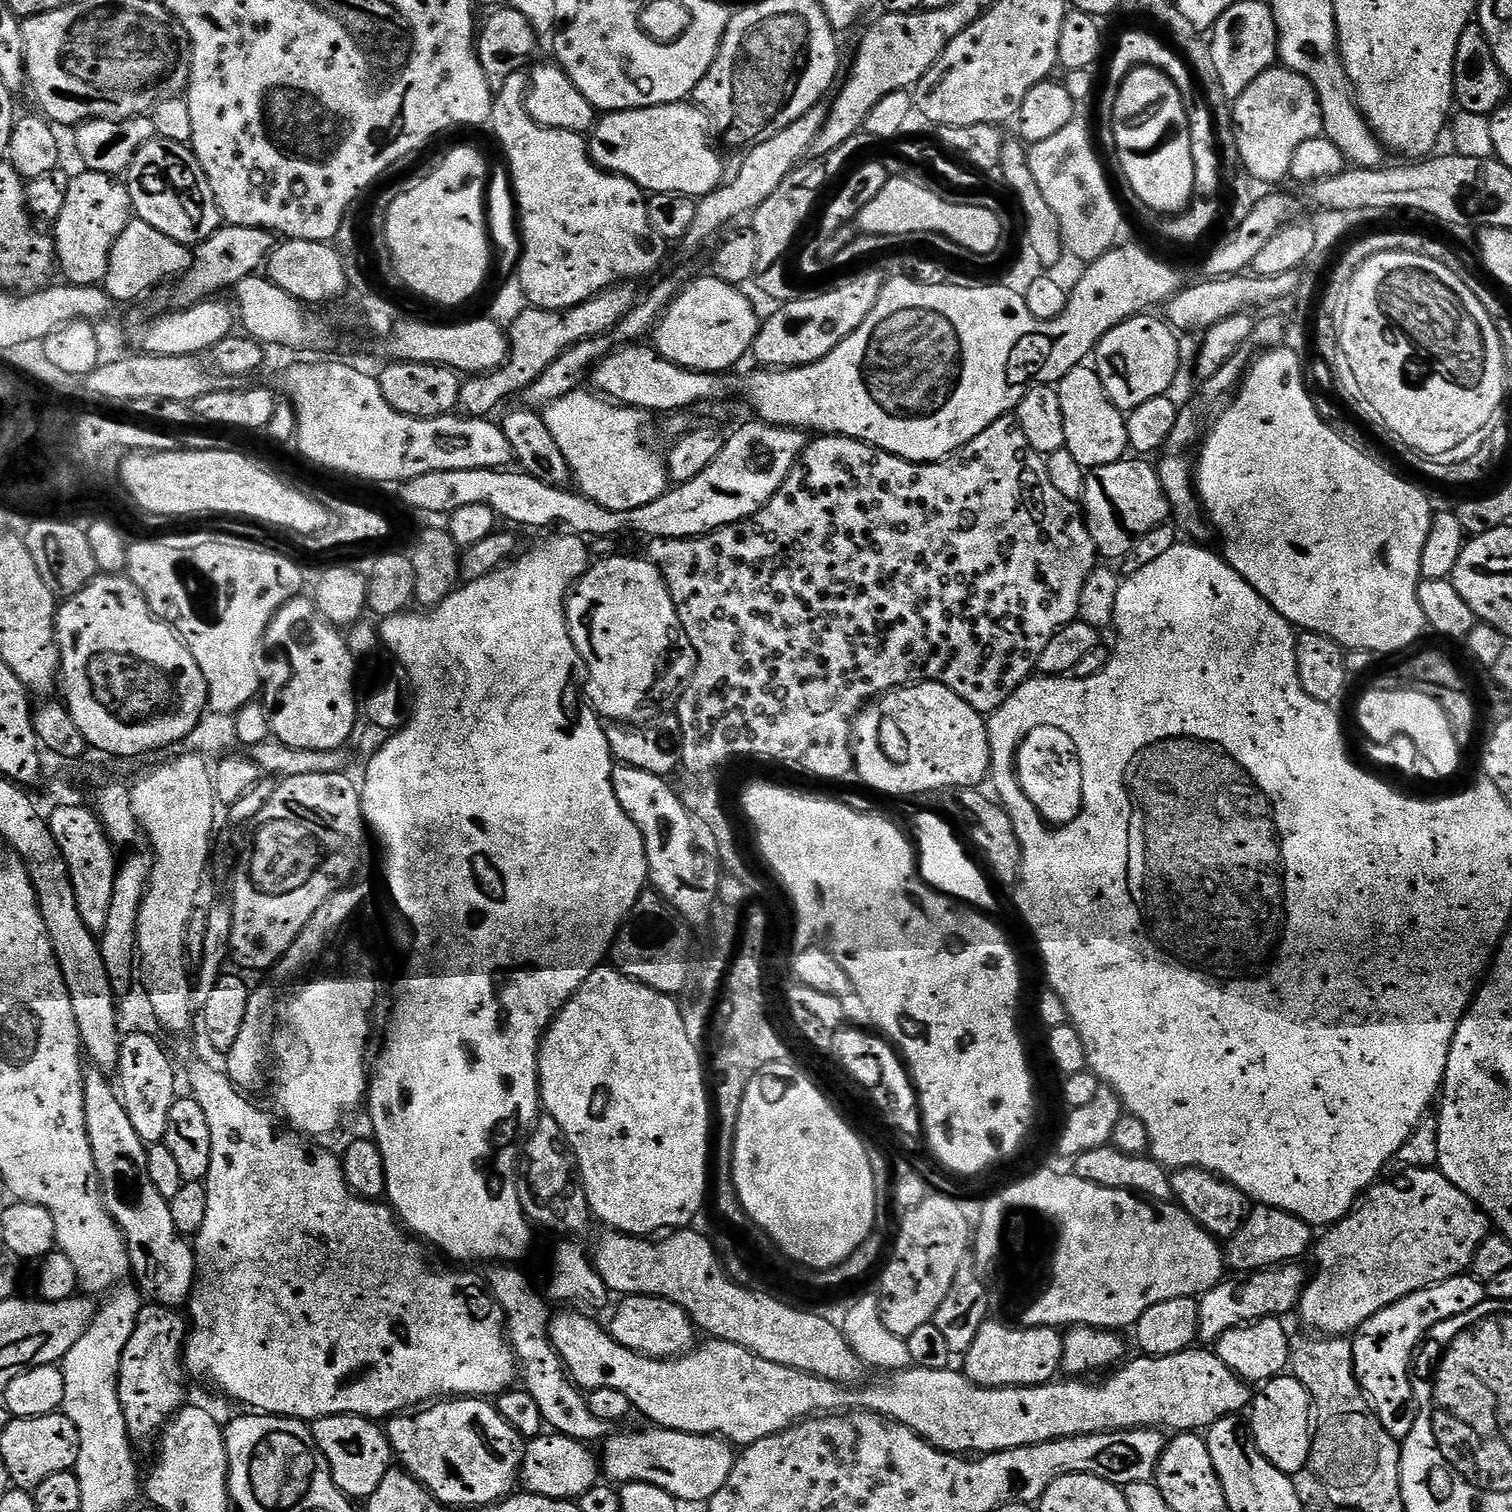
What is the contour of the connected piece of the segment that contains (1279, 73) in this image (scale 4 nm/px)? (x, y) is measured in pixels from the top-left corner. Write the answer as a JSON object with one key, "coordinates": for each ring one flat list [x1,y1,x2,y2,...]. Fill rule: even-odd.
{"coordinates":[[1273,66,1265,70,1261,76,1254,78,1246,90,1231,105,1232,127,1236,132,1240,164,1249,177,1264,186,1276,186,1280,179,1285,179,1290,170,1290,162,1294,158,1294,150,1302,146,1302,142,1313,140,1321,135,1325,126,1324,114,1320,110,1320,98,1316,88,1302,74,1292,72,1283,66]]}

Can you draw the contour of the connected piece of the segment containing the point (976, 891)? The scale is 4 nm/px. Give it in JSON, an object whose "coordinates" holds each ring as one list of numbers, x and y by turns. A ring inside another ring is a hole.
{"coordinates":[[935,811,918,813,913,818,912,824,916,827,914,847,918,853,918,871,924,883,953,901,966,906,967,911,974,914,976,918,982,920,987,917,988,914,984,908,989,906,990,900,984,893,987,892,990,884,986,881,979,866,968,857,968,852,974,858,977,857,979,863,984,866,990,862,988,852,984,852,984,848,980,848,980,844,976,844,976,840,967,840,967,847,965,847,961,837,954,831,953,825]]}

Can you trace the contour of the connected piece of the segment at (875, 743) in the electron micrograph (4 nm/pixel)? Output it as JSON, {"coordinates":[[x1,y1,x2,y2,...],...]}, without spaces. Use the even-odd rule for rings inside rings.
{"coordinates":[[921,682,903,688,894,688,891,692,885,692,883,696,877,696,875,700,865,704,864,709,856,717,852,726,852,759,854,761,855,775,860,775,860,780,868,788,876,792,885,792,888,796,920,796,923,792,935,794,943,788,976,788,980,783,987,781,990,776,990,752,988,746,988,726,985,717,974,706,970,706,954,690,950,690,945,684]]}

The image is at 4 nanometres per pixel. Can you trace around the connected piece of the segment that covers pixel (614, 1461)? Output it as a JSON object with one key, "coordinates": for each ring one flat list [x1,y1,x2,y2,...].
{"coordinates":[[648,1426,645,1432,624,1432,613,1434,603,1441,604,1456,602,1452,602,1472,609,1476,609,1481,617,1485,625,1484,653,1484,666,1490,675,1500,686,1502,707,1502,726,1486,726,1478,730,1478,730,1470,736,1464,737,1453,733,1445,719,1436,695,1436,689,1432,676,1432,672,1428]]}

